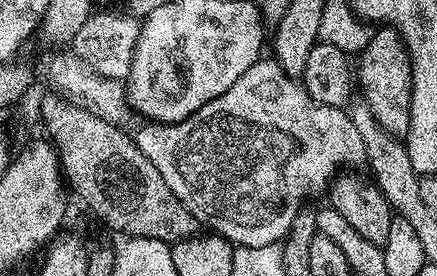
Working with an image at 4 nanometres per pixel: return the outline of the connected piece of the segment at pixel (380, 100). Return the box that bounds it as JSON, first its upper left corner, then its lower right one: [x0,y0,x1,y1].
[358,25,412,137]

